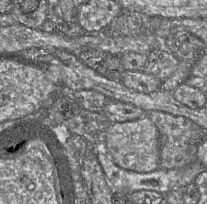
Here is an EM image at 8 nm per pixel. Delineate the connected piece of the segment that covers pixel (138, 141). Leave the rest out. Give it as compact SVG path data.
M147 115L133 121L112 123L102 149L117 166L125 170L148 173L160 168L159 133Z

